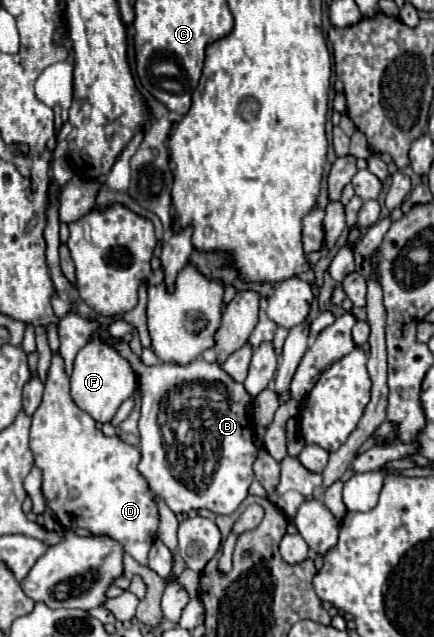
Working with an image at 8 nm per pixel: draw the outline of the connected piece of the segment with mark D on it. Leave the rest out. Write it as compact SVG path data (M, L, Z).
M52 356L44 400L32 416L30 450L44 476L46 504L62 528L86 528L92 534L106 534L120 542L134 560L148 560L160 514L146 478L138 472L140 450L118 436L104 436L94 426L94 418L72 402L70 380L64 374L60 356Z

